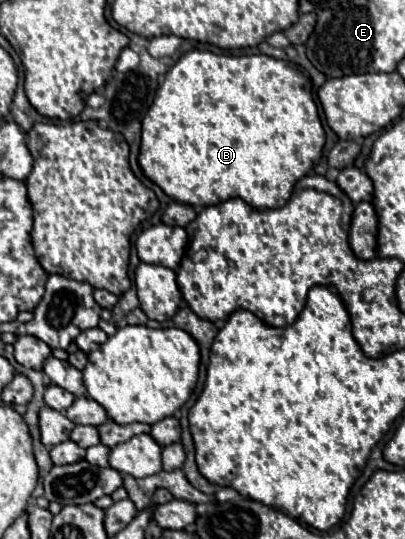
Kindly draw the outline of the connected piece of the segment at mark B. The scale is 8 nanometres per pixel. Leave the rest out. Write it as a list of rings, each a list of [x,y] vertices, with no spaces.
[[[189,51],[185,53],[165,75],[165,81],[161,83],[161,87],[155,93],[155,101],[151,105],[151,109],[147,111],[145,119],[143,119],[143,135],[141,135],[141,153],[139,153],[139,165],[143,169],[143,173],[157,183],[169,197],[193,205],[193,207],[207,207],[207,205],[219,205],[227,199],[233,197],[241,197],[243,201],[247,201],[249,205],[253,205],[255,209],[277,209],[283,207],[289,199],[291,199],[291,191],[295,187],[295,183],[305,177],[311,167],[315,163],[319,163],[321,153],[323,153],[323,145],[325,145],[325,131],[319,119],[319,111],[317,105],[313,101],[313,91],[311,91],[311,81],[307,79],[307,75],[291,65],[289,61],[283,59],[275,59],[269,55],[221,55],[221,53],[213,53],[213,51]]]

